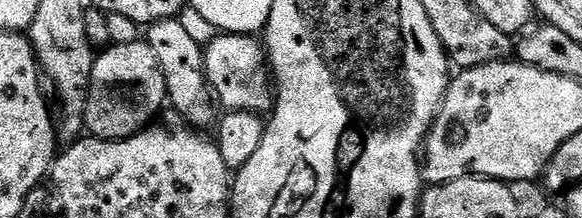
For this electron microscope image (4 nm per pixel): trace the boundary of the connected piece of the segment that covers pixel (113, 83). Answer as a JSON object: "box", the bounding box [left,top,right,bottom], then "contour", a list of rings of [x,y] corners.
{"box":[84,39,168,140],"contour":[[[141,39],[129,44],[112,44],[103,49],[94,62],[88,108],[84,112],[87,131],[103,140],[132,136],[153,123],[154,117],[165,107],[167,95],[168,82],[162,74],[162,66],[158,66],[158,58],[147,42]]]}

